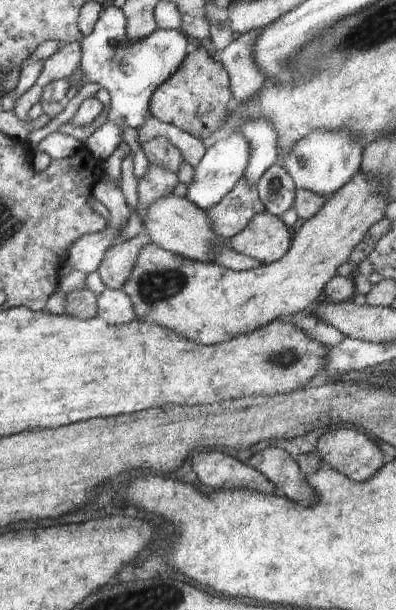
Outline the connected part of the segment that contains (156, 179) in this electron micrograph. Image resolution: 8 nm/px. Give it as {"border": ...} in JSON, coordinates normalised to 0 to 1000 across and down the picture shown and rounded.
{"border":[[[379,266],[374,282],[364,292],[356,292],[346,302],[348,354],[359,359],[366,354],[371,341],[396,330],[404,323],[422,323],[437,318],[437,311],[452,300],[444,284],[432,279],[396,274]]]}

